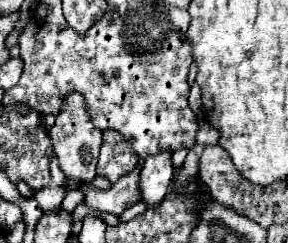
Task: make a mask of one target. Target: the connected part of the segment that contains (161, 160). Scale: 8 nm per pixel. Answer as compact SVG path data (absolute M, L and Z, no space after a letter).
M163 150L151 158L147 158L143 162L141 168L141 194L143 194L143 202L147 202L149 206L159 204L165 194L169 192L171 180L173 180L173 158L169 150Z

